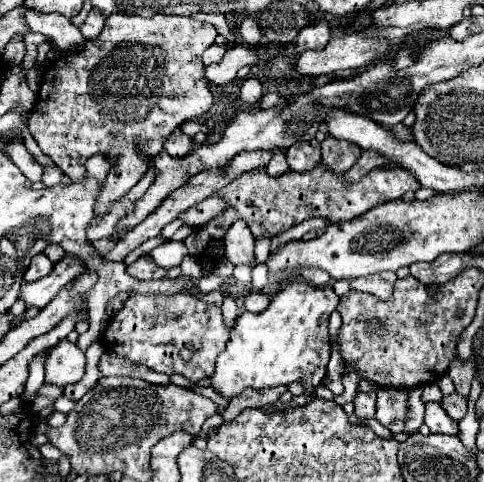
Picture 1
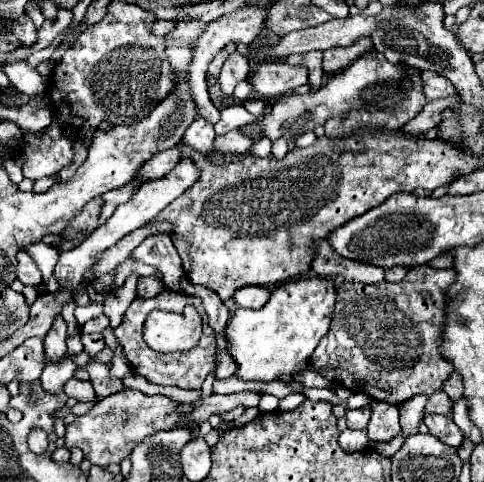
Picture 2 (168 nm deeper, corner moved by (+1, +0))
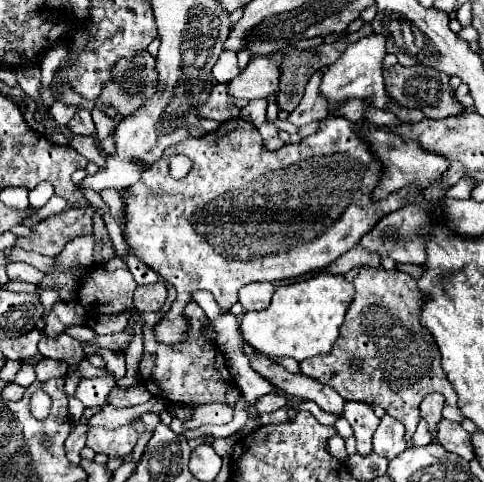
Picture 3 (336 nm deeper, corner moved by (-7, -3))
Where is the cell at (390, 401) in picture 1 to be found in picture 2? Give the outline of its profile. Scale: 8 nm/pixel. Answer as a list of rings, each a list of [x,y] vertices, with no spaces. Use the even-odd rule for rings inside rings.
[[[372,402],[370,404],[372,418],[368,424],[368,438],[372,442],[390,442],[398,432],[398,406],[390,406],[386,402]]]

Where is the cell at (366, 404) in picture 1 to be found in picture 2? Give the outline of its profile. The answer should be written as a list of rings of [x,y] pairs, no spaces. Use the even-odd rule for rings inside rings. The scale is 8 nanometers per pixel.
[[[370,406],[358,408],[358,410],[346,410],[346,426],[352,430],[364,430],[370,420]]]

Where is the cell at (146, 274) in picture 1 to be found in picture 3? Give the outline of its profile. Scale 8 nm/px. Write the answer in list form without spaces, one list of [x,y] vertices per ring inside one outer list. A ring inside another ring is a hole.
[[[162,279],[152,285],[138,285],[134,291],[134,307],[140,313],[156,311],[164,305],[164,301],[166,301],[166,283]]]

